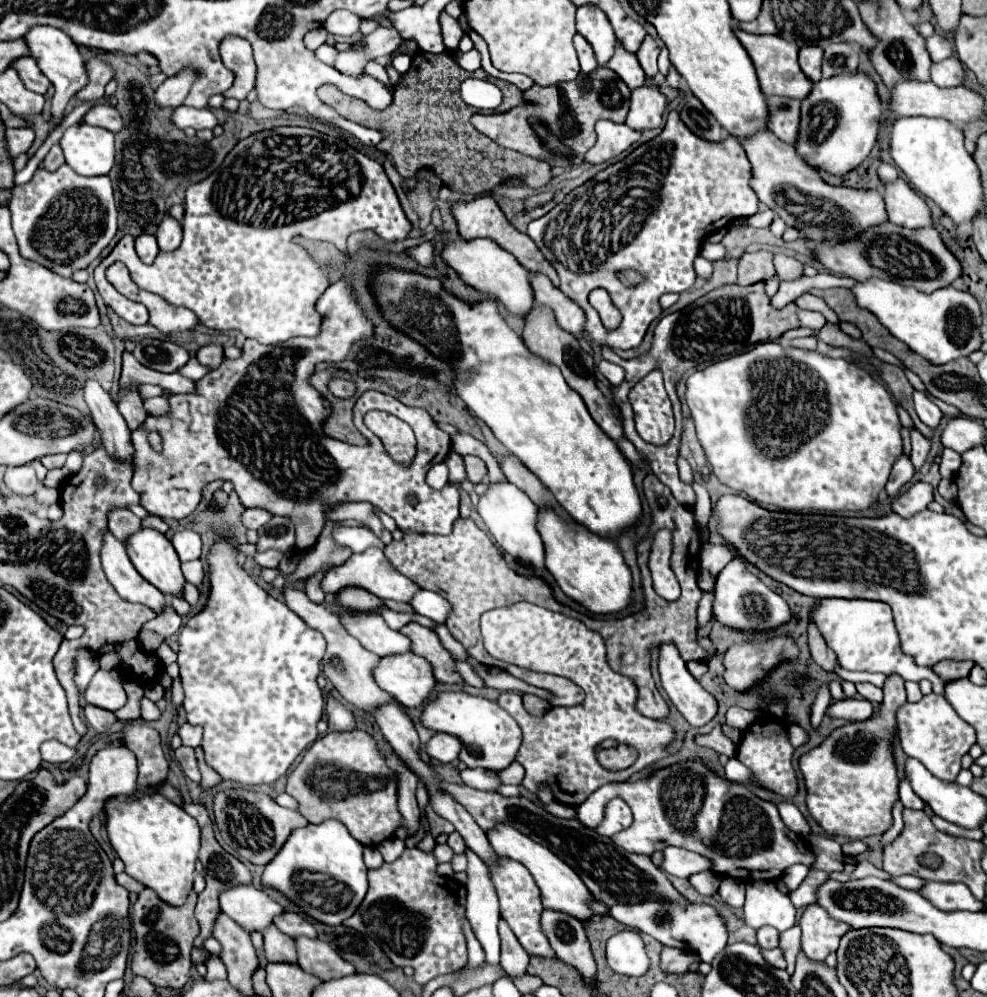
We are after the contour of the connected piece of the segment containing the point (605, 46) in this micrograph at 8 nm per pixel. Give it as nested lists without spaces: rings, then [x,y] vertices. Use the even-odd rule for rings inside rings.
[[[582,4],[576,10],[576,30],[592,44],[596,58],[600,58],[600,66],[606,66],[612,58],[616,42],[608,16],[592,4]]]

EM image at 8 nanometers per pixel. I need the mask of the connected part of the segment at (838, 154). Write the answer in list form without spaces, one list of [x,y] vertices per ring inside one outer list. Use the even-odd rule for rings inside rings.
[[[864,72],[838,74],[814,84],[802,102],[802,122],[796,150],[808,164],[832,174],[844,174],[856,168],[876,144],[882,102],[876,82]]]

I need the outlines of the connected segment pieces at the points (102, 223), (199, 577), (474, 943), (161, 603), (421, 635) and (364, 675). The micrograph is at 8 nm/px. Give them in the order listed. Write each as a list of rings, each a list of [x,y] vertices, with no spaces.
[[[62,164],[58,170],[50,172],[44,166],[40,166],[32,180],[24,186],[16,186],[12,190],[12,202],[8,204],[12,212],[12,228],[20,246],[20,254],[24,258],[36,260],[38,264],[50,268],[52,272],[70,278],[74,270],[86,268],[98,254],[110,244],[114,238],[118,226],[116,226],[116,204],[112,196],[112,184],[108,176],[80,176],[66,164]]]
[[[194,560],[194,562],[186,562],[182,564],[182,572],[186,576],[186,580],[190,584],[194,584],[196,588],[200,588],[202,580],[204,580],[204,570],[202,570],[202,560]]]
[[[468,922],[464,924],[464,932],[466,932],[466,940],[468,940],[468,964],[464,966],[464,970],[478,968],[484,962],[484,952],[482,952],[480,942],[476,940],[476,936],[474,936],[474,932],[472,932]]]
[[[110,532],[106,534],[104,548],[102,548],[102,568],[108,578],[108,582],[116,588],[116,592],[128,600],[138,602],[148,608],[152,608],[156,614],[162,614],[168,606],[164,594],[158,592],[152,584],[148,584],[132,566],[126,546],[120,544]]]
[[[418,622],[406,624],[402,632],[408,634],[408,638],[412,640],[412,652],[416,652],[418,656],[424,656],[432,664],[434,676],[438,682],[464,686],[464,680],[456,670],[456,658],[442,646],[436,632],[420,626]]]
[[[286,586],[284,588],[284,598],[286,598],[286,604],[288,608],[292,608],[292,612],[296,612],[310,628],[318,630],[324,638],[326,638],[326,654],[322,658],[322,672],[324,676],[334,684],[334,688],[340,692],[340,696],[352,704],[354,708],[358,710],[364,710],[364,712],[374,712],[378,710],[380,706],[384,704],[398,704],[404,712],[408,712],[406,706],[402,706],[392,694],[384,692],[376,680],[374,680],[374,670],[380,662],[380,658],[372,652],[368,652],[358,640],[354,640],[352,634],[348,634],[348,630],[342,628],[340,620],[336,614],[328,612],[322,604],[314,604],[308,600],[308,596],[304,594],[304,590],[300,588],[292,588],[292,586]]]

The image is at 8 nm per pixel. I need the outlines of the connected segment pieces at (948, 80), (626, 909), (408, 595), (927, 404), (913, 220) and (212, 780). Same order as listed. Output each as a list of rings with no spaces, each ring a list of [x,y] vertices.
[[[956,56],[932,64],[932,82],[938,86],[960,86],[966,80],[966,70]]]
[[[644,902],[636,906],[616,904],[610,908],[610,914],[622,924],[654,936],[664,946],[674,946],[680,950],[696,952],[702,962],[712,962],[714,956],[722,952],[728,942],[724,920],[718,916],[718,912],[712,906],[706,906],[706,904],[690,904],[688,908],[676,908],[674,904],[668,904],[668,902]]]
[[[368,548],[362,554],[352,554],[344,564],[330,568],[320,582],[320,588],[324,590],[324,594],[330,594],[330,596],[336,594],[344,586],[362,586],[380,598],[390,598],[390,600],[406,602],[406,604],[414,598],[416,592],[420,592],[420,586],[416,582],[412,582],[410,578],[406,578],[404,574],[396,572],[396,568],[392,568],[392,564],[384,556],[384,552],[378,548]]]
[[[914,392],[914,406],[916,406],[916,414],[920,416],[920,420],[930,426],[930,428],[936,428],[942,420],[942,410],[922,392]]]
[[[904,178],[884,184],[884,202],[888,220],[904,228],[932,228],[932,214],[924,198],[920,198]]]
[[[196,748],[196,758],[198,758],[198,766],[200,766],[200,772],[202,772],[202,786],[204,788],[212,788],[220,782],[220,776],[218,772],[214,772],[208,762],[204,760],[204,750],[202,748]]]

